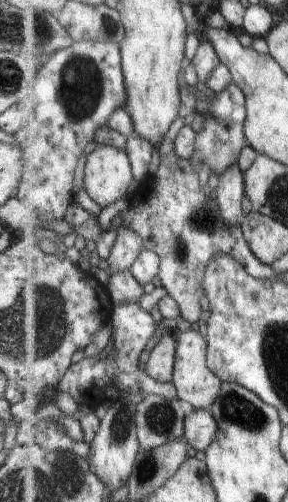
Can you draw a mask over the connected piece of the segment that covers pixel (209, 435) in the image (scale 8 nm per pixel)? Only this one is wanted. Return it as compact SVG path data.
M196 408L188 414L185 438L194 448L206 452L215 442L219 429L218 418L212 410Z

